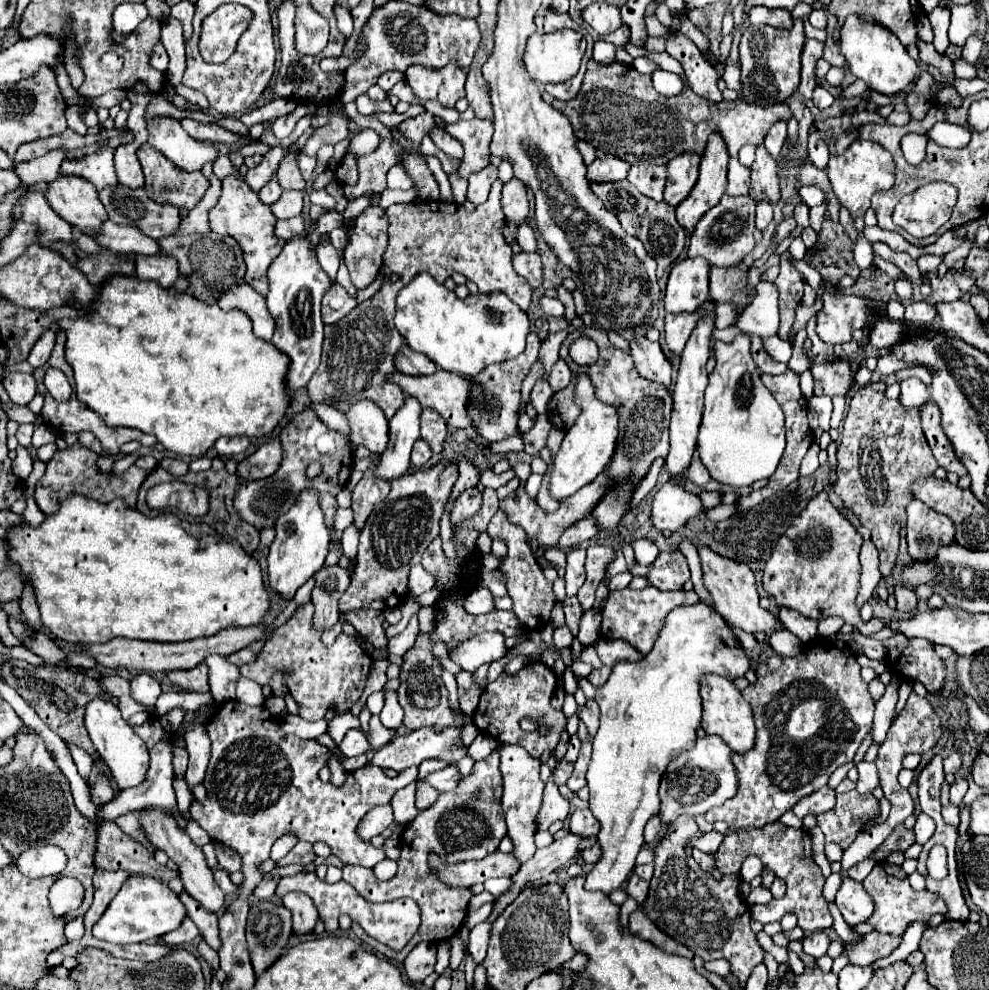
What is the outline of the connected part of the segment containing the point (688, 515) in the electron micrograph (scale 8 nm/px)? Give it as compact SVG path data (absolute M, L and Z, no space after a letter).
M683 475L671 477L653 499L651 521L659 531L683 529L691 519L703 513L703 503L697 493L691 493L683 485Z

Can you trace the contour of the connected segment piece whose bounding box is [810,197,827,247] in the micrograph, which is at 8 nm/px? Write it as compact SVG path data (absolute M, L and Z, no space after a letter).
M827 198L823 200L823 203L820 206L810 208L810 223L811 227L815 229L817 233L817 241L816 245L819 247L819 231L821 230L821 223L823 221L823 217L827 212Z

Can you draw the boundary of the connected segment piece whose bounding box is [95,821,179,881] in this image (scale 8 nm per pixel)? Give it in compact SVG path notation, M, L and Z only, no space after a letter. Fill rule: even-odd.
M103 821L97 827L97 851L95 851L95 867L99 869L127 869L131 875L151 875L161 881L177 879L177 871L167 865L159 865L149 851L129 839L113 821Z

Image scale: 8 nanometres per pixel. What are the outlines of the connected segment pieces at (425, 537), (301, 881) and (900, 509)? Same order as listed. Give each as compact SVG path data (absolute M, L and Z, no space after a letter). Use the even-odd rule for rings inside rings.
M439 461L433 467L417 469L415 473L407 473L401 479L391 481L391 493L371 511L365 527L361 529L357 565L351 573L351 585L339 599L341 613L353 609L385 611L403 601L409 569L421 563L423 551L439 535L445 503L451 497L457 477L459 467L455 463Z
M293 875L293 877L283 877L277 885L277 891L275 891L275 897L285 897L289 891L303 891L307 893L323 923L325 923L325 929L329 933L335 933L339 929L339 917L341 915L349 915L353 921L357 921L367 935L371 935L373 939L393 947L393 949L403 949L405 943L415 935L415 931L419 929L419 907L417 903L413 903L413 899L397 899L397 901L387 901L387 903L369 903L365 901L349 883L340 880L336 883L329 884L326 881L319 881L315 875Z
M883 381L859 387L843 421L837 449L837 481L831 489L871 531L883 575L891 575L897 557L899 531L905 527L905 507L913 501L911 485L915 479L931 477L937 467L921 429L919 411L907 411L899 401L889 401Z

